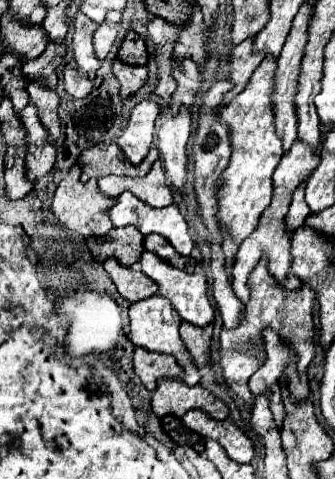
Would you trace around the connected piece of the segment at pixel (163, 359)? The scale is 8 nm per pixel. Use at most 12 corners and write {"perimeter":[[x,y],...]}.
{"perimeter":[[133,350],[133,368],[147,390],[159,378],[181,378],[173,356]]}

